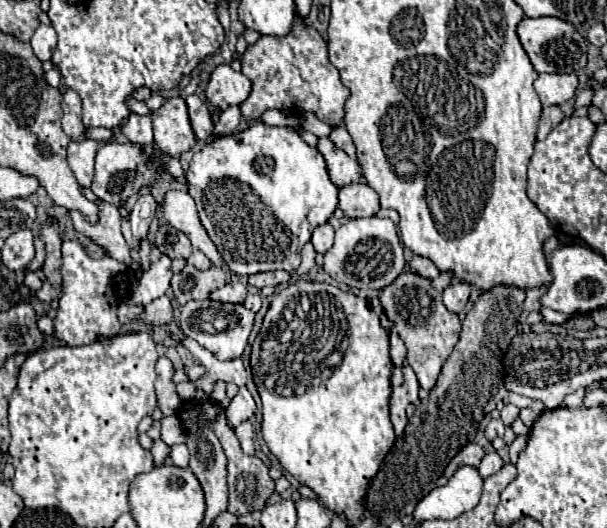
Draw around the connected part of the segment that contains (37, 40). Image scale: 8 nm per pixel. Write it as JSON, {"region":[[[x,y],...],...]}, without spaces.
{"region":[[[40,24],[30,40],[30,46],[34,50],[34,54],[41,61],[48,61],[52,57],[52,51],[57,44],[57,34],[52,26]]]}

